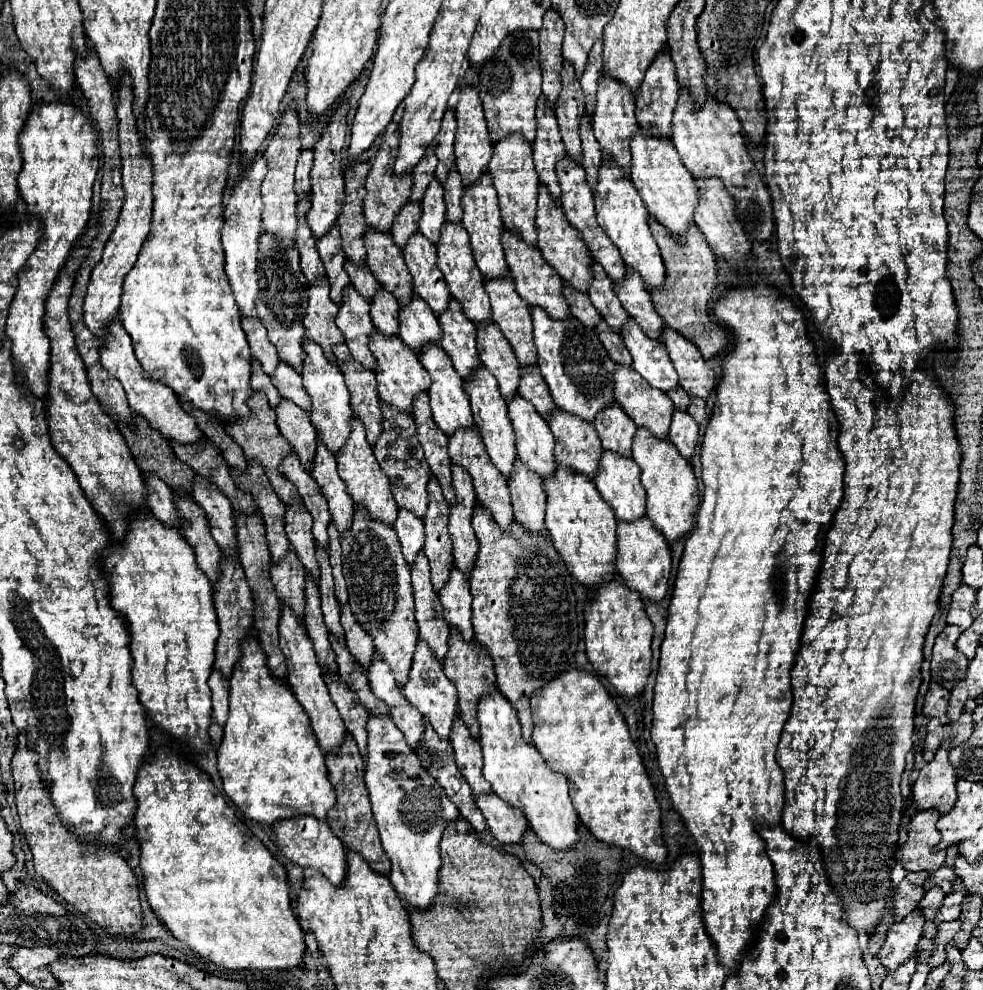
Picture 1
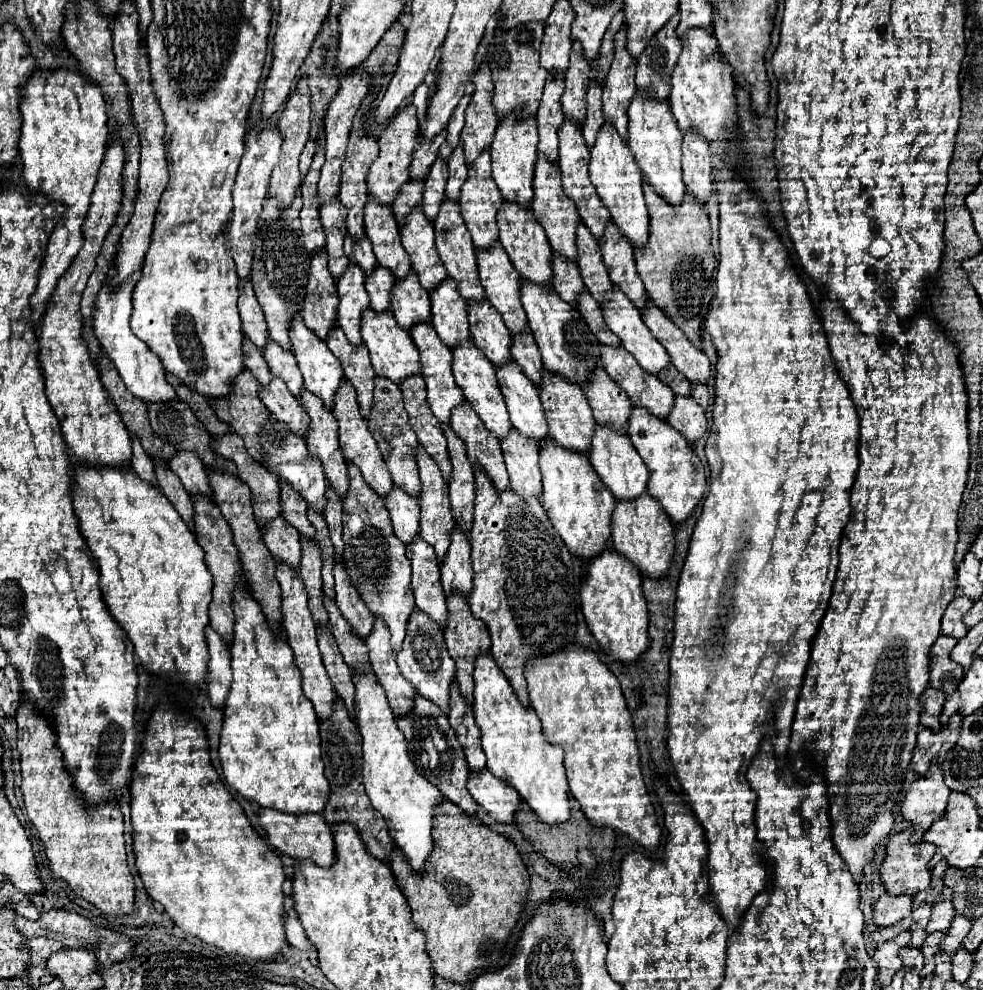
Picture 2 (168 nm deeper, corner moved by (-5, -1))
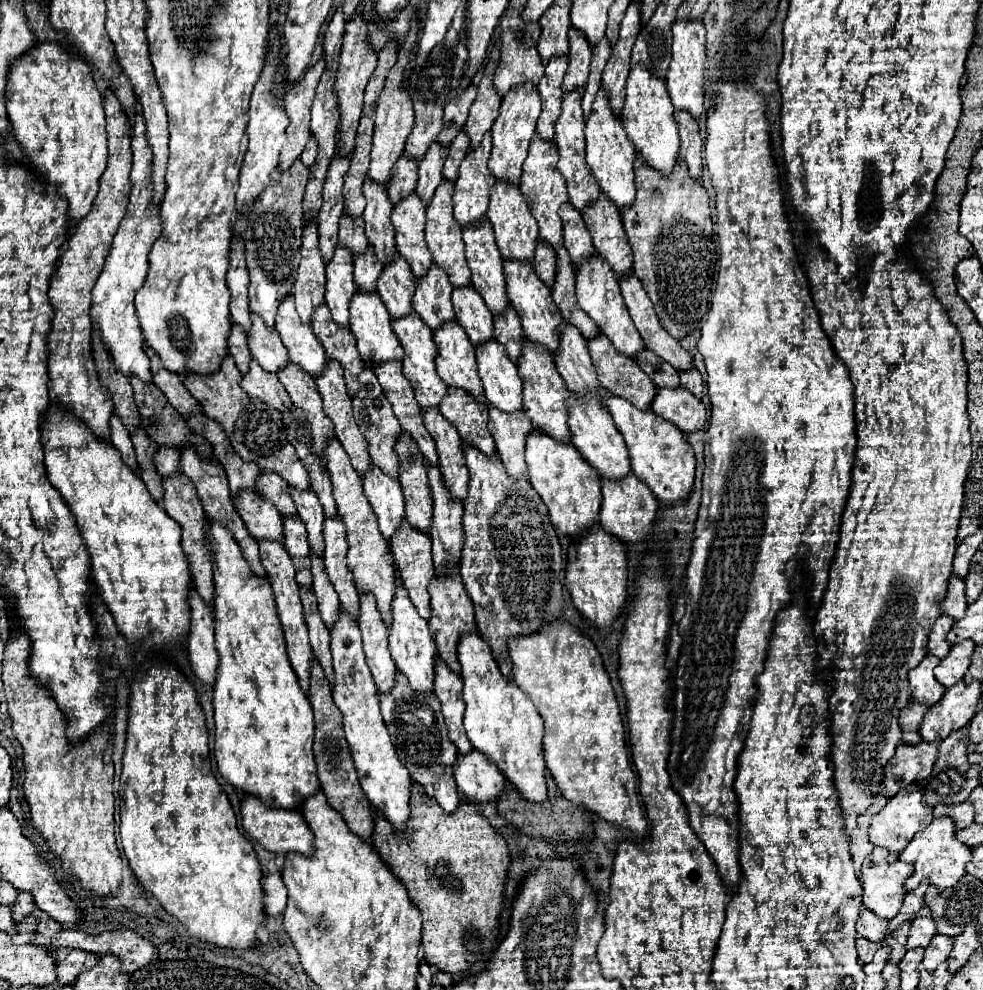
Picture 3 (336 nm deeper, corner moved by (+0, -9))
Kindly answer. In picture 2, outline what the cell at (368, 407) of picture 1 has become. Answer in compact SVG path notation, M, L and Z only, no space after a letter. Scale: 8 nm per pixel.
M333 325L333 329L329 331L325 343L331 349L331 353L341 361L345 377L353 383L357 391L361 415L367 417L373 401L373 379L375 379L375 371L369 361L369 351L363 345L351 345L343 329L337 325Z

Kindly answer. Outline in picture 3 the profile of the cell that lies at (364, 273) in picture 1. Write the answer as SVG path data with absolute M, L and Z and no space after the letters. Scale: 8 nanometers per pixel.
M342 215L340 219L340 233L338 233L338 243L346 249L352 251L354 257L362 253L362 249L368 247L368 239L364 235L364 221L362 217L352 219L348 215Z

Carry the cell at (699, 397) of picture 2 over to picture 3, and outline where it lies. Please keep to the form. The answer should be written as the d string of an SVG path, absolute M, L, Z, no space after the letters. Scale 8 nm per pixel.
M692 369L692 371L682 371L682 373L680 373L680 385L682 385L684 389L688 389L694 397L702 399L702 389L704 389L704 385L702 385L702 377L700 377L700 373L698 373L696 369Z

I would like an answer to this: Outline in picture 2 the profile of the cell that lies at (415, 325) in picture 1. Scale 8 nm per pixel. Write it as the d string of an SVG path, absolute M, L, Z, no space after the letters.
M413 271L401 281L395 281L391 293L391 311L405 331L409 331L415 323L431 321L429 293L419 285L419 279Z

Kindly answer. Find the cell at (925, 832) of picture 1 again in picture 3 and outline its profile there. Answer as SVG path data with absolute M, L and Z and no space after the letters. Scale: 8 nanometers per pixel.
M874 847L872 855L862 863L862 903L876 915L892 919L902 907L906 895L904 881L914 873L914 865L900 859L890 863L888 857L888 849Z

